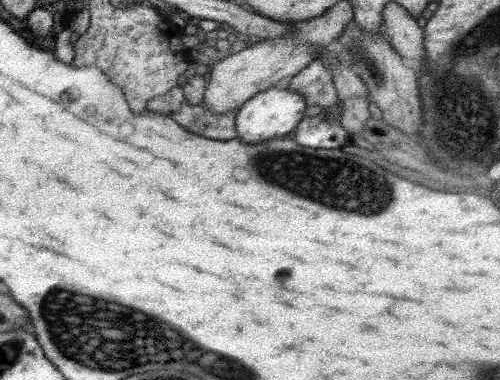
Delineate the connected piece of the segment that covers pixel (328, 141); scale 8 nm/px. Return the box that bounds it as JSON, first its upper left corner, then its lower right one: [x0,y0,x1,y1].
[289,113,349,149]

